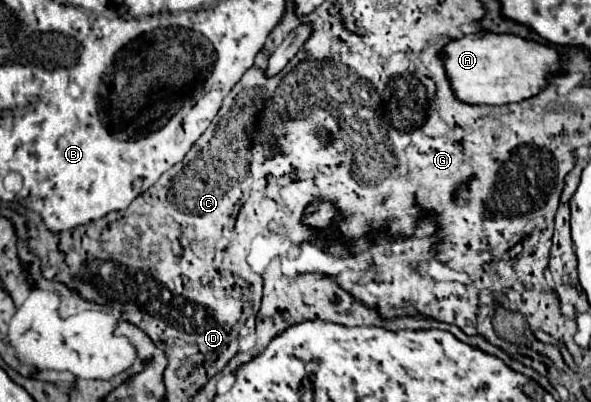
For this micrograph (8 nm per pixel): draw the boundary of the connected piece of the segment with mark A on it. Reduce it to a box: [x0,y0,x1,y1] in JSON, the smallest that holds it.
[439,31,559,105]

